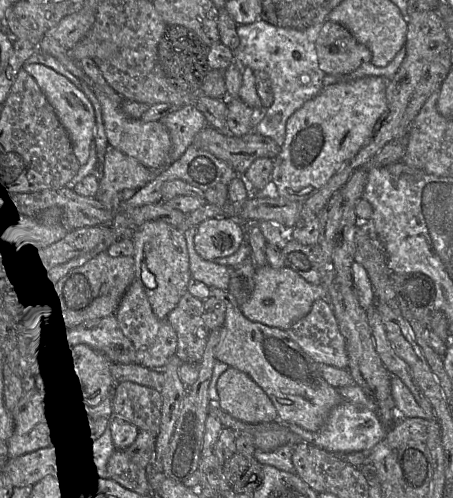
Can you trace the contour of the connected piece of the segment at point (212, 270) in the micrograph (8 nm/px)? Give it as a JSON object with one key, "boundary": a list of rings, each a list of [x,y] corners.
{"boundary":[[[195,226],[183,233],[187,244],[192,280],[202,282],[207,286],[212,284],[229,287],[231,275],[235,269],[220,265],[213,260],[203,259],[195,250],[194,236],[196,233],[197,227]]]}

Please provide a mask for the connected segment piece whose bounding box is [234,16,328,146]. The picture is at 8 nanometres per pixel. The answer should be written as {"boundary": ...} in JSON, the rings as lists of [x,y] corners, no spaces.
{"boundary":[[[328,16],[324,22],[305,30],[274,26],[260,18],[251,24],[237,25],[240,43],[234,51],[236,62],[242,67],[265,71],[273,85],[274,101],[253,132],[272,138],[280,146],[285,140],[287,120],[324,88],[326,74],[319,68],[315,42],[327,20]]]}

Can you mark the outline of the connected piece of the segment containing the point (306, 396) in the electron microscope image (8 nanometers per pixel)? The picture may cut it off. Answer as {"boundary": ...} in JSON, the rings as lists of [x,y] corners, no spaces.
{"boundary":[[[211,290],[212,296],[222,300],[226,306],[225,334],[216,348],[216,360],[250,376],[271,399],[278,420],[310,432],[320,430],[330,411],[340,403],[341,397],[338,389],[322,377],[319,364],[286,331],[247,319],[229,290]]]}

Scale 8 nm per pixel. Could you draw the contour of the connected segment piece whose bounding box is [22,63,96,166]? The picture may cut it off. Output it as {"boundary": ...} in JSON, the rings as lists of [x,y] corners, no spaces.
{"boundary":[[[24,64],[22,67],[39,85],[41,91],[53,107],[60,123],[67,131],[73,152],[79,164],[85,165],[89,158],[90,146],[94,141],[96,118],[94,107],[88,97],[65,76],[42,64]]]}

